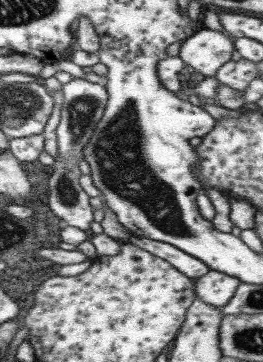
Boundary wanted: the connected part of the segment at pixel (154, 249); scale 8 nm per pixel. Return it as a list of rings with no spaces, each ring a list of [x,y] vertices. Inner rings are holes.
[[[130,236],[125,242],[142,248],[146,252],[150,252],[153,256],[165,260],[171,264],[177,272],[192,280],[204,276],[209,268],[200,260],[182,253],[182,251],[165,244],[164,242],[157,242],[154,240],[144,239],[136,236]]]

